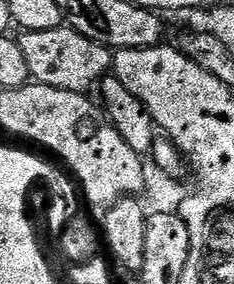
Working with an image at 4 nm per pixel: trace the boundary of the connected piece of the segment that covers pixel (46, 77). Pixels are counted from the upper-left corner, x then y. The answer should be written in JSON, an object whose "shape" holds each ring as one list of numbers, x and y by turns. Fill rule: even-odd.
{"shape":[[63,26,56,30,36,30,22,32,17,37,20,50,28,62,31,81,47,84,69,92,89,93,90,87,97,85,112,68,111,49,105,48,92,38,84,38,76,29]]}

